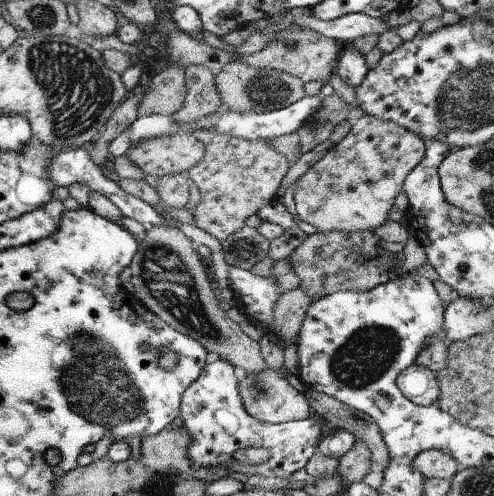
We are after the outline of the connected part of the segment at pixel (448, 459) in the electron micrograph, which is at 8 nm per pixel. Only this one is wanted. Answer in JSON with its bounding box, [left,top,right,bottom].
[411,449,459,480]

